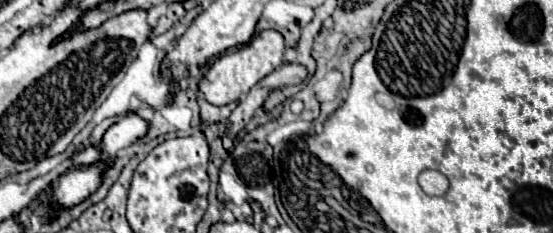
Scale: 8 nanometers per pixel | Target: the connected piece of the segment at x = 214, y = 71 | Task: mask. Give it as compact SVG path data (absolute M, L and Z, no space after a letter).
M265 30L257 34L247 46L239 50L231 50L223 56L219 56L205 78L199 82L199 90L205 94L205 100L213 106L223 106L229 102L239 100L243 94L247 94L261 78L271 74L275 68L283 64L283 54L285 54L285 40L279 32L275 30Z

